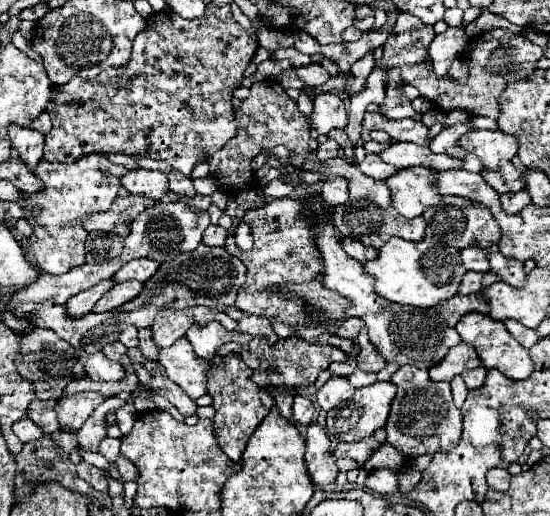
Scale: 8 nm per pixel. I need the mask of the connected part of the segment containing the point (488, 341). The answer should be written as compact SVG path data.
M468 313L458 321L456 331L460 333L464 343L476 349L486 369L498 369L500 373L504 373L508 379L514 379L514 381L522 381L532 375L534 365L528 355L528 349L524 349L518 341L514 341L512 335L508 335L508 329L504 327L502 321L494 321L490 315L482 315L482 313Z

